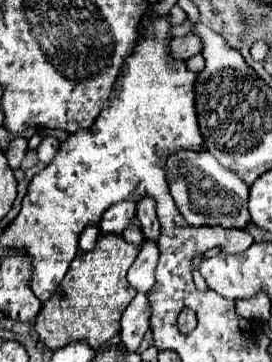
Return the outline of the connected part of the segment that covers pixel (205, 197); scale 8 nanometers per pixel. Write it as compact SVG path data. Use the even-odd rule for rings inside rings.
M180 151L168 157L166 161L168 169L168 185L170 193L184 215L184 219L190 225L208 225L208 227L226 227L226 229L246 229L250 221L248 213L248 193L250 187L230 169L222 167L208 151L204 153L188 153Z

